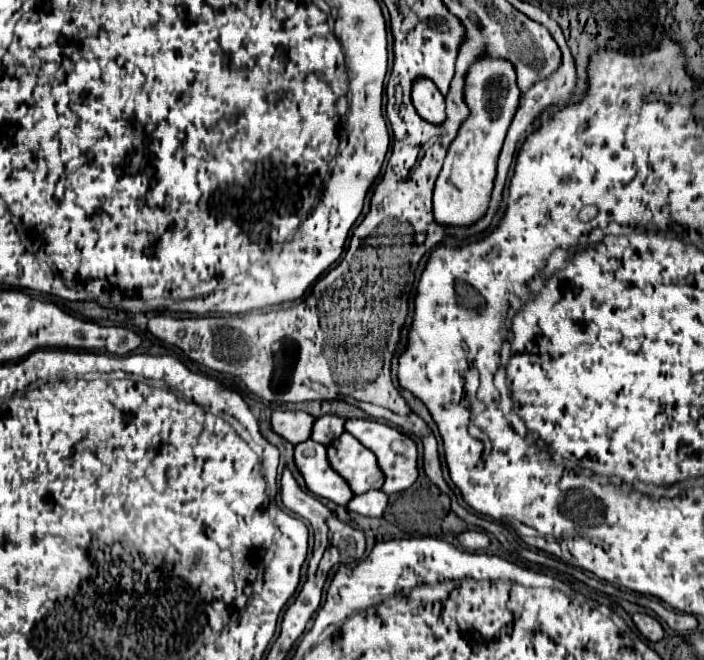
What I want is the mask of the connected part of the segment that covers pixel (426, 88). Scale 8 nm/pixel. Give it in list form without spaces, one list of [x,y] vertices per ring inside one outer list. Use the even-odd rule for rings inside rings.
[[[415,80],[413,84],[413,106],[417,110],[417,114],[431,122],[431,124],[443,124],[447,114],[445,114],[445,98],[443,94],[435,88],[435,84],[431,80]]]

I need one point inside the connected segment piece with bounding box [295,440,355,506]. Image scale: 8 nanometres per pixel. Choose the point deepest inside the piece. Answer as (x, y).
(311, 457)

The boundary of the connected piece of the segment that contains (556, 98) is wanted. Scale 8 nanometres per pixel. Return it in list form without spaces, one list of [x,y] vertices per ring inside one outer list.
[[[551,20],[551,24],[547,24],[547,28],[549,28],[551,36],[555,38],[555,42],[559,44],[559,48],[561,48],[561,52],[563,52],[563,64],[561,64],[561,68],[559,68],[549,80],[545,80],[545,82],[537,82],[537,84],[527,92],[527,96],[525,96],[521,108],[517,110],[517,114],[515,114],[515,118],[513,118],[513,122],[511,122],[509,134],[507,134],[507,138],[505,138],[503,150],[501,150],[501,156],[499,156],[499,168],[497,168],[497,178],[495,178],[495,190],[493,190],[493,196],[491,196],[489,210],[487,210],[487,214],[475,224],[475,226],[479,226],[479,228],[477,228],[477,230],[479,230],[479,236],[491,226],[491,220],[493,220],[493,216],[495,216],[497,210],[499,210],[499,204],[501,204],[501,198],[503,198],[505,180],[507,180],[509,166],[511,166],[511,162],[513,162],[517,144],[521,142],[523,136],[527,136],[527,134],[531,132],[531,124],[533,124],[535,120],[539,120],[539,116],[541,116],[541,112],[543,112],[545,108],[551,108],[551,106],[555,106],[555,104],[561,106],[561,102],[567,102],[567,100],[573,96],[573,90],[575,90],[575,86],[577,86],[577,70],[575,70],[575,62],[573,62],[573,56],[571,56],[571,52],[569,52],[569,46],[567,46],[567,42],[565,42],[565,38],[563,38],[563,32],[561,32],[559,24],[557,24],[555,20]]]

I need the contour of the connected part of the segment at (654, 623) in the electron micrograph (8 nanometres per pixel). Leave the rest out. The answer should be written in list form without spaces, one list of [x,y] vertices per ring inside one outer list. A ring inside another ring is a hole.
[[[633,614],[633,622],[647,640],[659,642],[663,638],[663,626],[659,624],[657,618],[653,618],[649,614]]]

